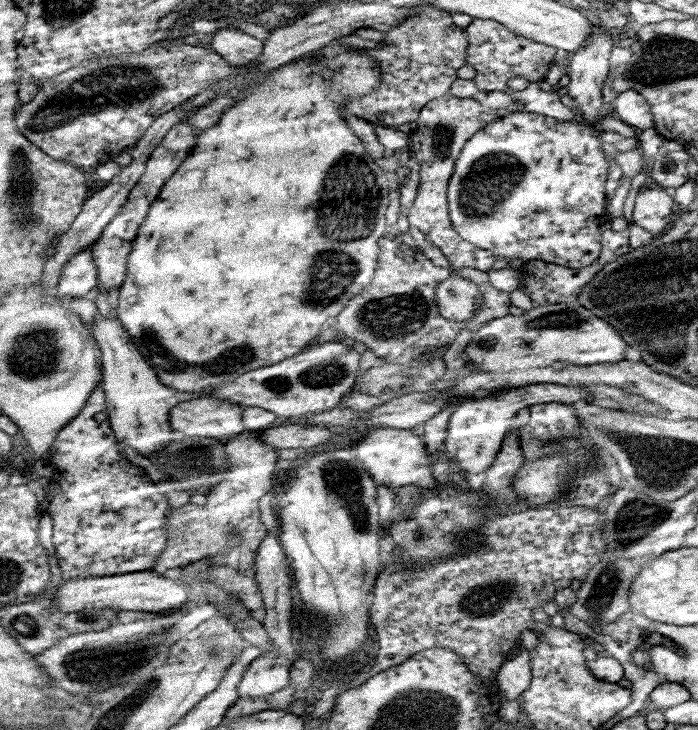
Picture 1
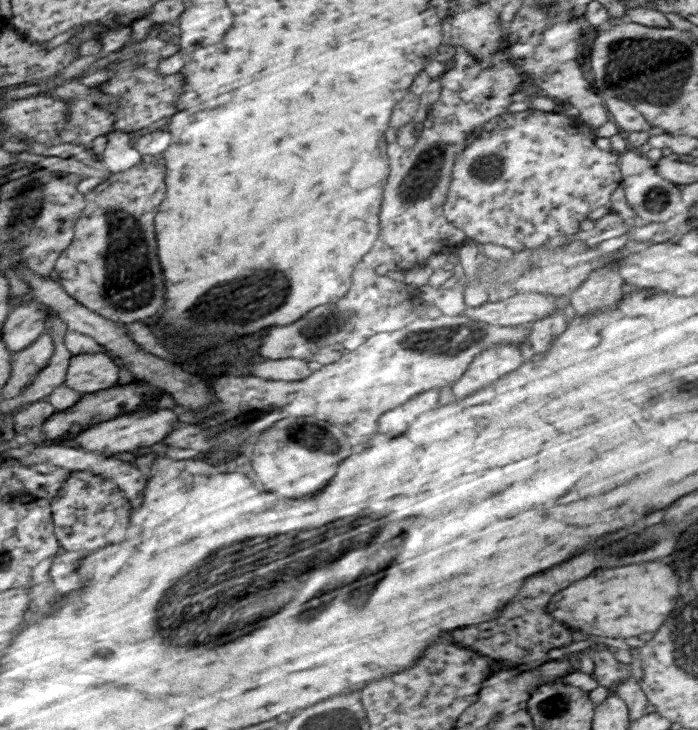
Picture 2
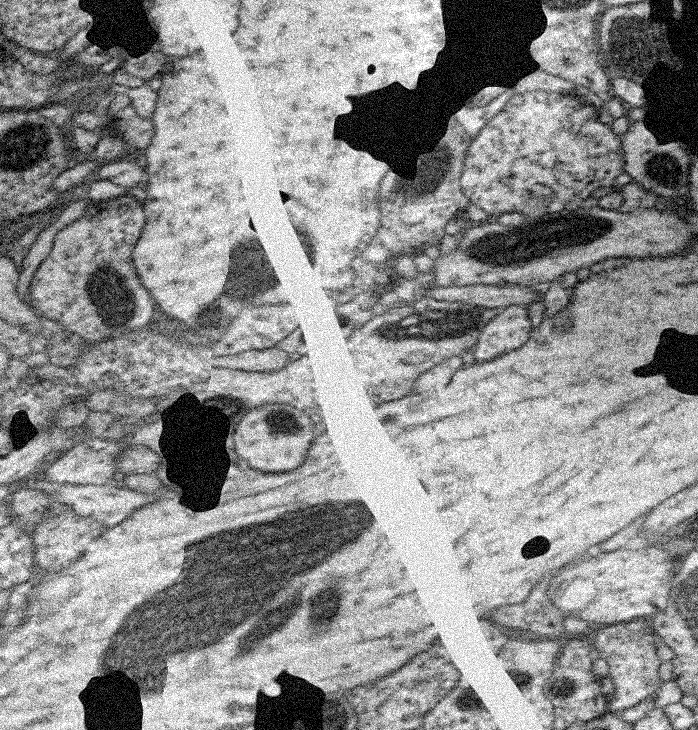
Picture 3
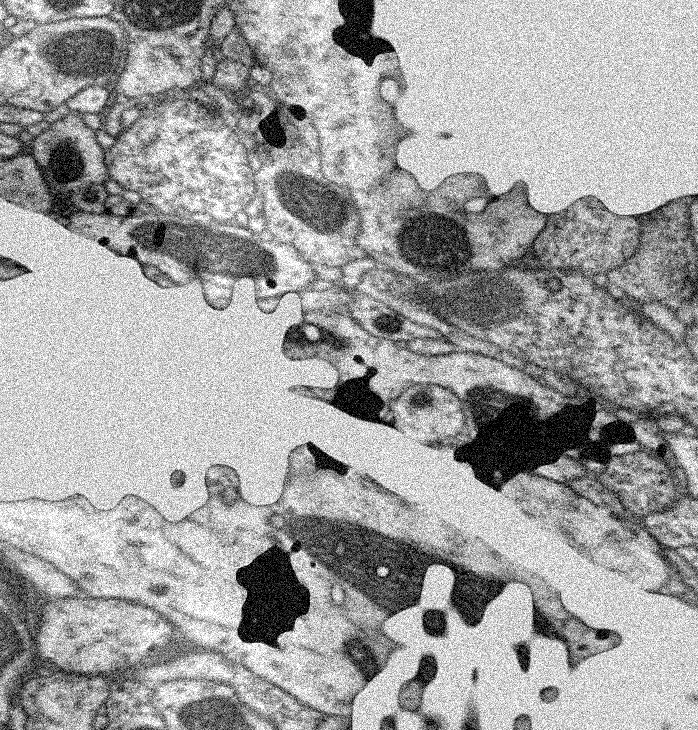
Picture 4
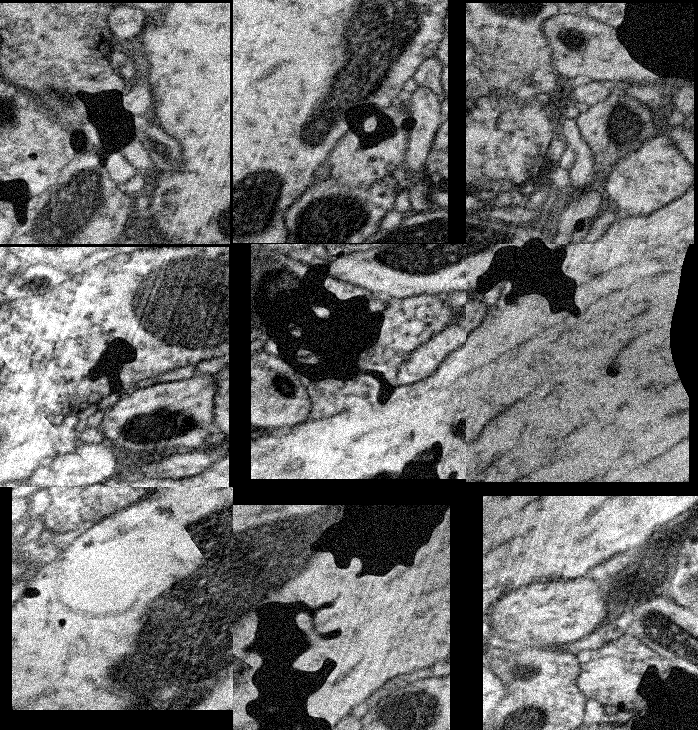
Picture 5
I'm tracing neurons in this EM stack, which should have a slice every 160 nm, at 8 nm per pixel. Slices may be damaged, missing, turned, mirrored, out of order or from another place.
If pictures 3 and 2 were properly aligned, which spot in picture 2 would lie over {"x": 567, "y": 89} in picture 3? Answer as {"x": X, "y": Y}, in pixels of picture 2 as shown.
{"x": 553, "y": 111}

